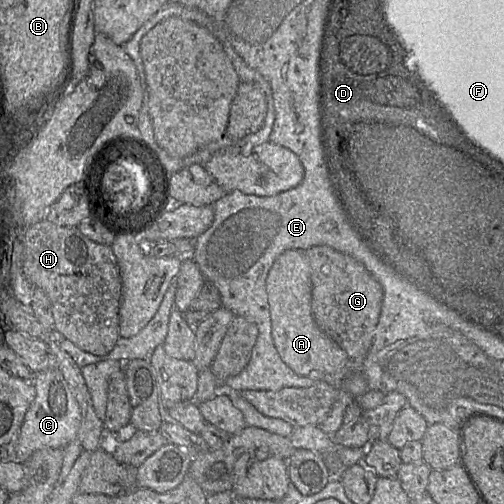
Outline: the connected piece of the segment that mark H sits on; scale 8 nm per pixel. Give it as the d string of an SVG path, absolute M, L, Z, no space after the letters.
M45 219L25 229L21 237L23 245L24 276L35 287L42 289L48 296L52 307L55 330L58 331L60 334L62 334L65 337L65 339L71 341L73 344L75 344L83 351L89 352L97 356L104 356L108 354L113 349L117 340L120 337L119 307L121 301L121 287L122 287L119 267L111 246L98 244L90 240L89 238L84 236L77 227L58 226Z

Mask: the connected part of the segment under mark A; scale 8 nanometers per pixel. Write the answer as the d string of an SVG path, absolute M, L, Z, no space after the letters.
M289 249L280 254L269 270L266 289L272 338L284 363L296 374L330 374L346 366L346 352L316 324L312 315L311 267L306 250Z

